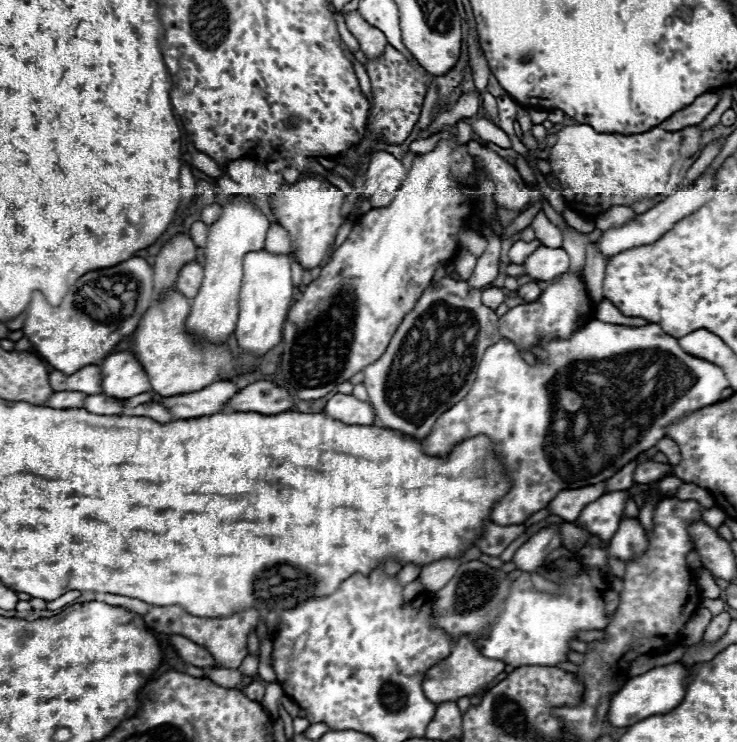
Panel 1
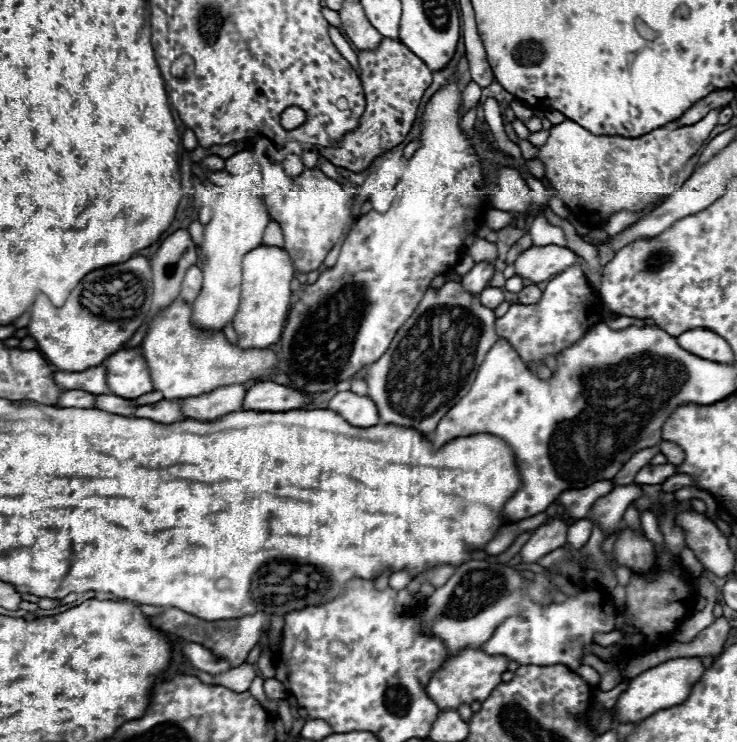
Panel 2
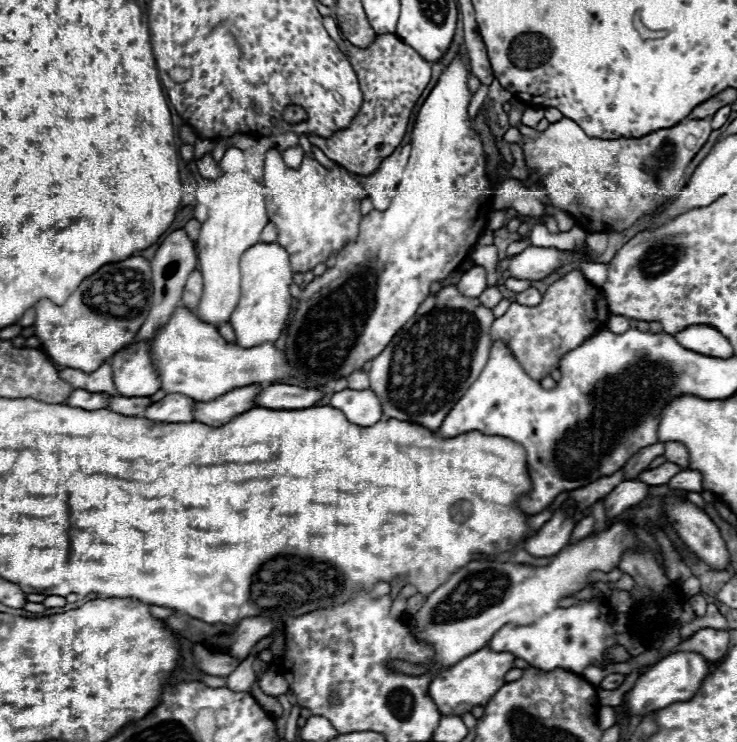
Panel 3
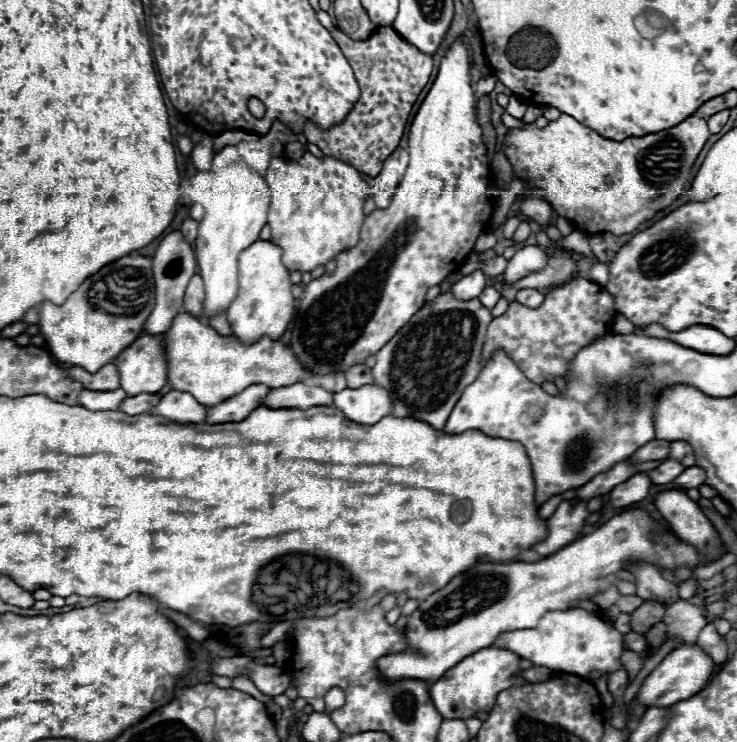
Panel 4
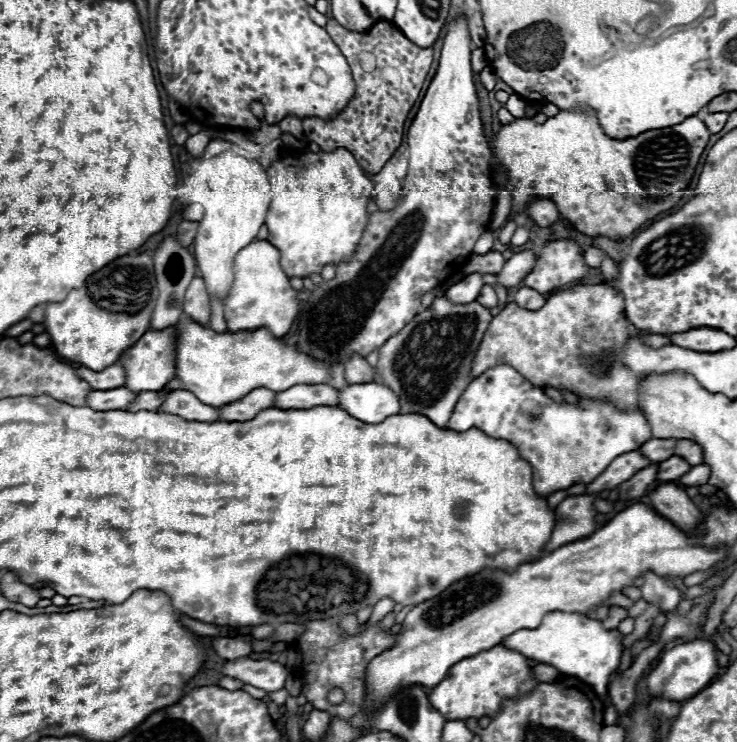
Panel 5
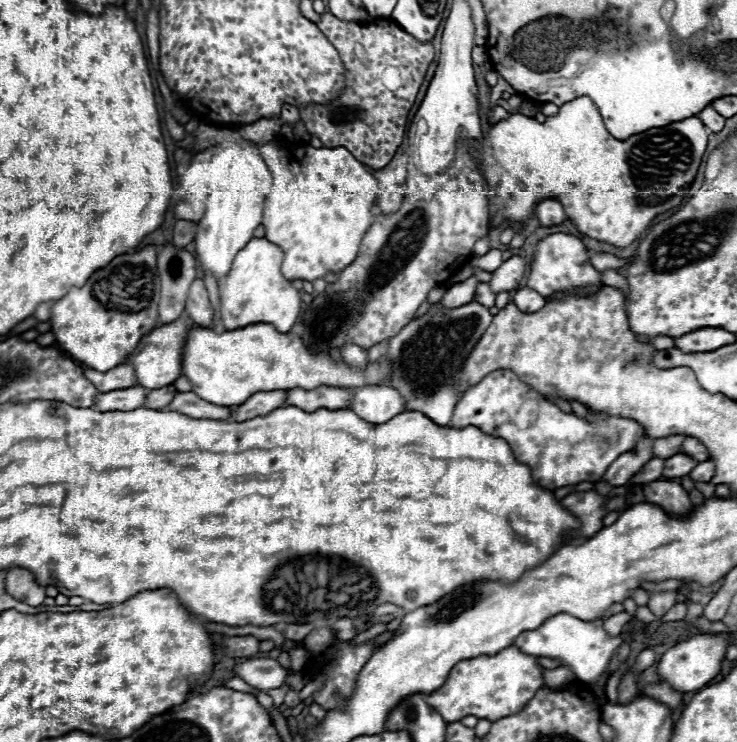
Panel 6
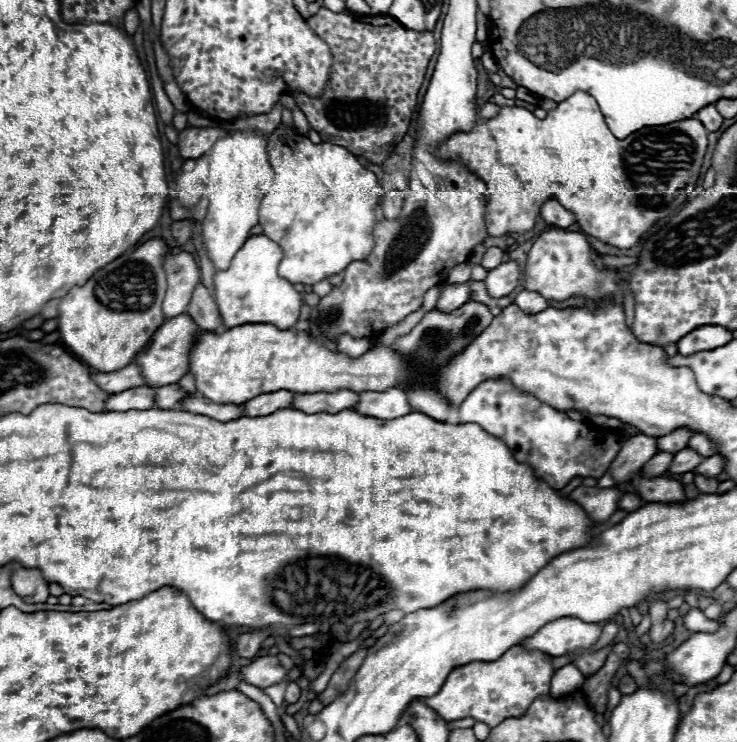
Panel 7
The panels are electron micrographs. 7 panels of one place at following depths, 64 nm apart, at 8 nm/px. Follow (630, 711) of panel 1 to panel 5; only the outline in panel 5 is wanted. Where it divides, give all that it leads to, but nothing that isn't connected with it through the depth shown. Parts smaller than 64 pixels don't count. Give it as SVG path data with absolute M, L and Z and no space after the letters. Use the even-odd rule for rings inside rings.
M692 640L680 646L674 646L672 650L664 652L660 658L660 664L650 672L646 694L650 698L664 698L672 702L682 702L692 698L700 688L706 688L712 678L718 674L718 662L716 662L716 646L706 640Z

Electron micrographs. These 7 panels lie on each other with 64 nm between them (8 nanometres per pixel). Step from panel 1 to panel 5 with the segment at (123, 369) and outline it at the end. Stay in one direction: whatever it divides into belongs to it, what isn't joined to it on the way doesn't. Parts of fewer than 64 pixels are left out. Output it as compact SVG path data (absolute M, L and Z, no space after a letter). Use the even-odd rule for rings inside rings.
M174 326L166 330L148 330L124 356L120 356L118 364L126 370L126 388L132 392L158 392L174 378Z

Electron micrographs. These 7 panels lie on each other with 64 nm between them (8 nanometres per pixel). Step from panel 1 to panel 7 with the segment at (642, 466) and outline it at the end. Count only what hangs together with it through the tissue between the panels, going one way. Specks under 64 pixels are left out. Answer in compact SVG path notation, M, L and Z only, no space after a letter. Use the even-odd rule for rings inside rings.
M684 448L684 452L676 452L672 458L672 464L668 468L670 474L684 474L684 472L692 472L704 458L700 454L696 454L690 448Z

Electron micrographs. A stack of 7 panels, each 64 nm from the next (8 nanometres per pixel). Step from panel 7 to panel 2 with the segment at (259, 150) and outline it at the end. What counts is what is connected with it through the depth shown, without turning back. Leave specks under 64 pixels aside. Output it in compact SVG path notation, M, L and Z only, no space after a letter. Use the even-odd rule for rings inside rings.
M254 188L250 190L218 190L218 196L212 204L214 216L204 228L204 242L200 244L200 260L204 272L204 284L200 296L192 302L192 324L220 332L232 324L238 302L240 302L240 282L242 282L242 256L252 248L262 244L264 230L270 222L262 198Z

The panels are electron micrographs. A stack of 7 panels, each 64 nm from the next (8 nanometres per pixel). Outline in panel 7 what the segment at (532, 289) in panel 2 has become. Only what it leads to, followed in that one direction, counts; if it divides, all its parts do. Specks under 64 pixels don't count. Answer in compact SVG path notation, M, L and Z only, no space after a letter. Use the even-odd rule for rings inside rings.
M522 290L516 294L514 298L514 304L524 310L526 314L538 314L542 312L544 308L548 308L548 300L542 298L538 292L530 292L530 290Z

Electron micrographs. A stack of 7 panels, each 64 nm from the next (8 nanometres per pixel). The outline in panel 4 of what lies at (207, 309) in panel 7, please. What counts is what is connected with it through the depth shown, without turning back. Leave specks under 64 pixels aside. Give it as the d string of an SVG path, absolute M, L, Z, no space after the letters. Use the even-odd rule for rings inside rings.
M194 274L188 288L186 288L184 310L190 312L192 316L200 316L202 302L204 302L204 284L202 284L202 278L198 274Z

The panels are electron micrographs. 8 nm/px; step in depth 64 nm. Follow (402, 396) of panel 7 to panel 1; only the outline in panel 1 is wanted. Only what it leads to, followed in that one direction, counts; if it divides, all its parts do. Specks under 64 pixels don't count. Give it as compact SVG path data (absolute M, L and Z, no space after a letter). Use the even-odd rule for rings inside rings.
M346 394L332 396L324 406L324 414L344 424L366 424L366 426L374 424L374 414L370 406Z

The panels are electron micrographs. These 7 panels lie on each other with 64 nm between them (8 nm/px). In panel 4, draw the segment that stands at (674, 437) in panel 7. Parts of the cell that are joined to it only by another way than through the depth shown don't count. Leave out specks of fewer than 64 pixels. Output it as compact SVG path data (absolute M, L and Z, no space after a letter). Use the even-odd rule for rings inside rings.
M652 440L652 442L644 444L642 448L638 448L632 454L632 464L650 462L650 460L664 460L664 458L668 458L668 450L670 450L670 442L666 442L666 440Z

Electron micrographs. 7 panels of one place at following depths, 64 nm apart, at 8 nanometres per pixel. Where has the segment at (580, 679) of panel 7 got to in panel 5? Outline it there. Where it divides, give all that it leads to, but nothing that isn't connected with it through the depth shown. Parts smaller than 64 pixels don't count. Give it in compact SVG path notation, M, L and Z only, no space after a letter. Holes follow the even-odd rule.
M538 664L538 666L534 666L532 676L534 676L538 682L556 682L556 680L558 680L558 676L560 676L560 672L558 672L558 670L554 670L552 666Z

